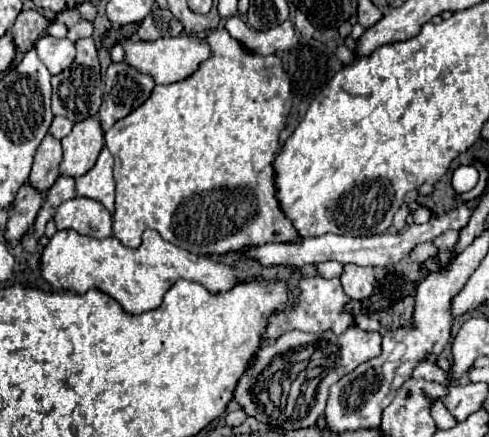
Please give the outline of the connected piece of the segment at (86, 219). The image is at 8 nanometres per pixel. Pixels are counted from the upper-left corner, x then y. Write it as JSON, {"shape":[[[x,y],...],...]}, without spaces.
{"shape":[[[75,196],[63,202],[55,214],[57,230],[73,228],[79,234],[89,234],[95,238],[109,238],[113,234],[109,210],[91,198]]]}

